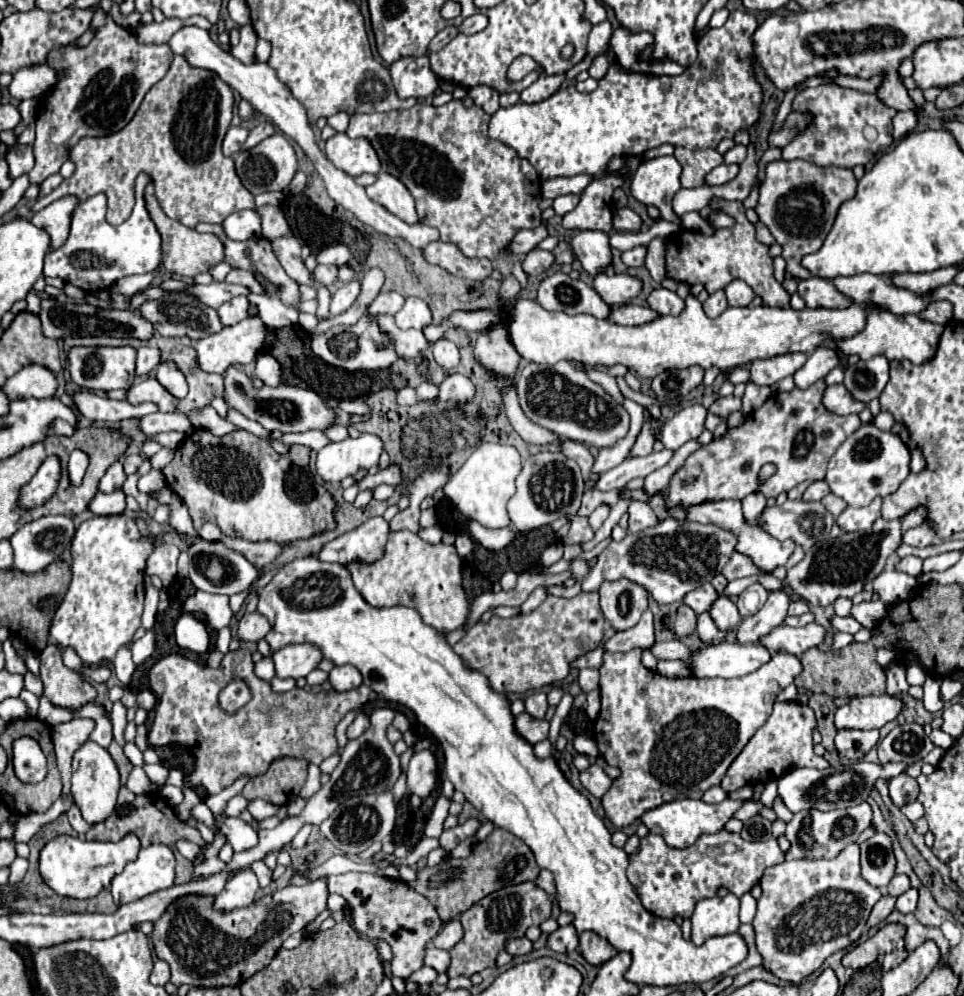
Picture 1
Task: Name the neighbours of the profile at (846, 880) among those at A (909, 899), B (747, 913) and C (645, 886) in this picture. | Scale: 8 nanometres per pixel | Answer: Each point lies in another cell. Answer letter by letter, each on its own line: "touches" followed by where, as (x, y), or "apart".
A: apart
B: touches (756, 910)
C: touches (767, 868)

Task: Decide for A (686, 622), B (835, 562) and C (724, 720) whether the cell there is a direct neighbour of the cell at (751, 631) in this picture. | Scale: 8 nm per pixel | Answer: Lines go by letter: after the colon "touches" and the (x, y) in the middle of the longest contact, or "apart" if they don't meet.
A: apart
B: touches (787, 593)
C: apart

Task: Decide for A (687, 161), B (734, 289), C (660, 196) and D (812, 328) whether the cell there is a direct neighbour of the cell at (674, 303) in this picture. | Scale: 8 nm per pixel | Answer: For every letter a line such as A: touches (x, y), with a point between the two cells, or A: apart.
A: apart
B: apart
C: apart
D: touches (677, 314)

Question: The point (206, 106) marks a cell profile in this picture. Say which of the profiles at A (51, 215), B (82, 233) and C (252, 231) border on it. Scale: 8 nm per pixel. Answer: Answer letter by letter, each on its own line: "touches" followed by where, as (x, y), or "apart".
A: touches (58, 199)
B: touches (103, 196)
C: touches (236, 211)

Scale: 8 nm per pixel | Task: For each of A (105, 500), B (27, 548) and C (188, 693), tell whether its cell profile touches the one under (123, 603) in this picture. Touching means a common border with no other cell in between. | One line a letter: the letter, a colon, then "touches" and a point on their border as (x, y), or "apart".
A: touches (107, 515)
B: touches (72, 537)
C: apart

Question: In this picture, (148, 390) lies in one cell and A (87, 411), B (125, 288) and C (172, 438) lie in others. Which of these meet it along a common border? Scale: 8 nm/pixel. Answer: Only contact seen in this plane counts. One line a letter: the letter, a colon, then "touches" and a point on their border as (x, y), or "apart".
A: touches (142, 402)
B: apart
C: apart

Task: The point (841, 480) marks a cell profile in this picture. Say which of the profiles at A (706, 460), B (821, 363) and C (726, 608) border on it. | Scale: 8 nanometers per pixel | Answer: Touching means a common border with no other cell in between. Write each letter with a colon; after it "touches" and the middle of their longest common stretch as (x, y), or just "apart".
A: touches (838, 447)
B: apart
C: apart

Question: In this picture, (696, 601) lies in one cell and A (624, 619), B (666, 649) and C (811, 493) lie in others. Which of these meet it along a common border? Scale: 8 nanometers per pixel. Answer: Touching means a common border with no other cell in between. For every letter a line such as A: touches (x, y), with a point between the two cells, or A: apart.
A: apart
B: apart
C: apart

